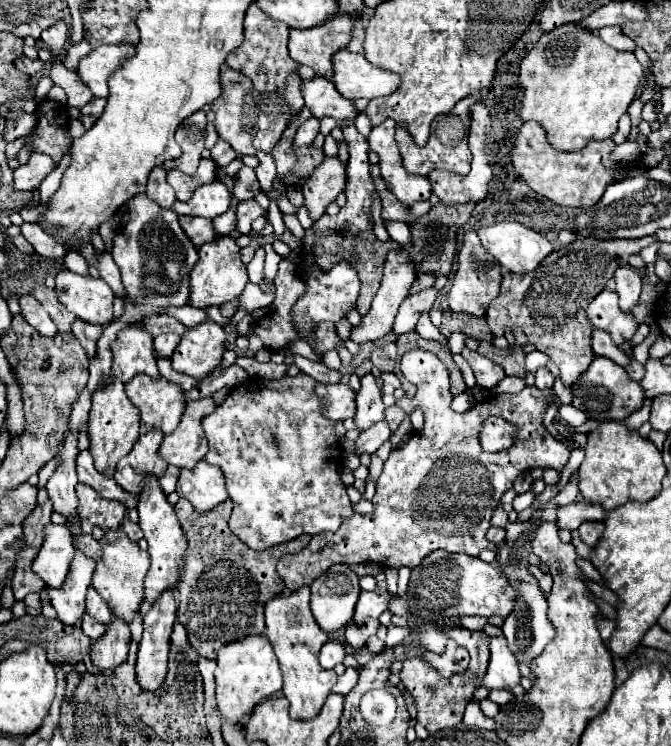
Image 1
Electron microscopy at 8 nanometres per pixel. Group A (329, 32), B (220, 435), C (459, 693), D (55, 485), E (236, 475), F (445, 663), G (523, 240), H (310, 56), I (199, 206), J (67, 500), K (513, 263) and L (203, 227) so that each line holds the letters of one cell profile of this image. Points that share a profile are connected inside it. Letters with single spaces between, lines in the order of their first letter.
A H
B E
C
D J
F
G K
I
L

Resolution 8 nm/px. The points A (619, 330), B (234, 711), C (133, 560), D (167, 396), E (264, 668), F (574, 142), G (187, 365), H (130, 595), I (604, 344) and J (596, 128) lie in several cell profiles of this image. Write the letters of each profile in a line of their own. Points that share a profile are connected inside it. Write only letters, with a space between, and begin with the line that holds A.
A
B E
C H
D
F J
G
I

